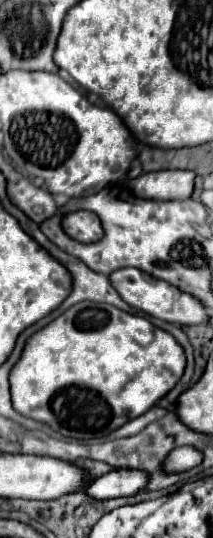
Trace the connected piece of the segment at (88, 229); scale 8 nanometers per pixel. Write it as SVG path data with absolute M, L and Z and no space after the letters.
M84 210L72 212L62 220L62 226L68 236L84 242L96 242L102 238L102 226L94 214L88 214Z

